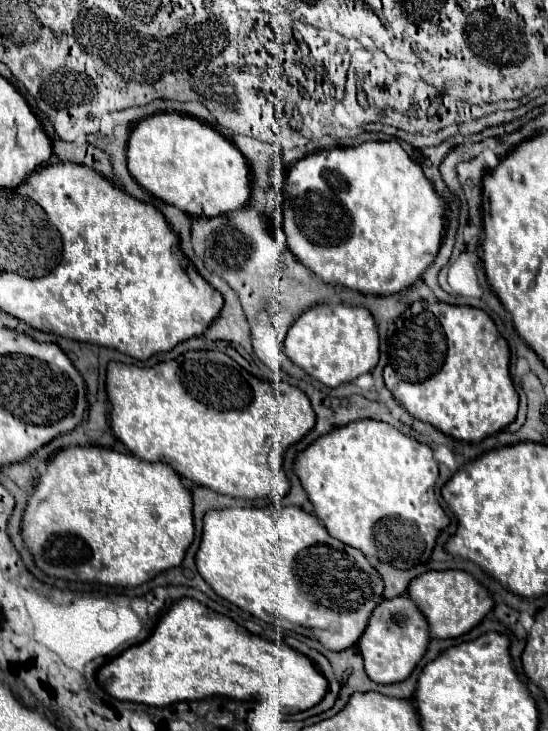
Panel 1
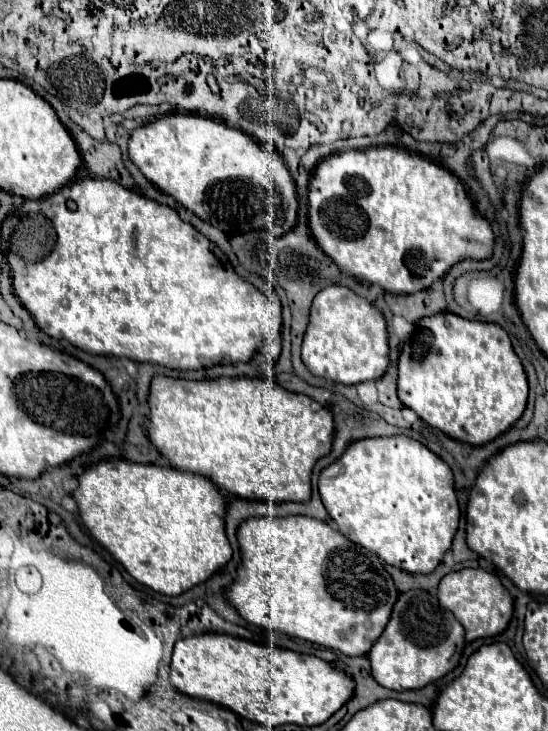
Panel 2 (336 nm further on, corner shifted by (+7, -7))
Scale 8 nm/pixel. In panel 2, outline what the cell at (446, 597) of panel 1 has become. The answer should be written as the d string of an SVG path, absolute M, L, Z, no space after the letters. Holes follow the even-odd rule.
M462 569L448 573L440 581L438 599L442 601L442 607L452 611L452 615L464 625L466 641L500 635L508 627L514 613L514 603L506 587L500 583L496 575L484 569Z

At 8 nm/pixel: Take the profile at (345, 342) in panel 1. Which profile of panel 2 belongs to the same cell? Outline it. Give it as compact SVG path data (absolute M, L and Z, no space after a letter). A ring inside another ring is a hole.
M326 287L310 309L310 323L302 343L302 361L318 377L356 385L380 379L390 365L390 347L384 315L348 287Z

